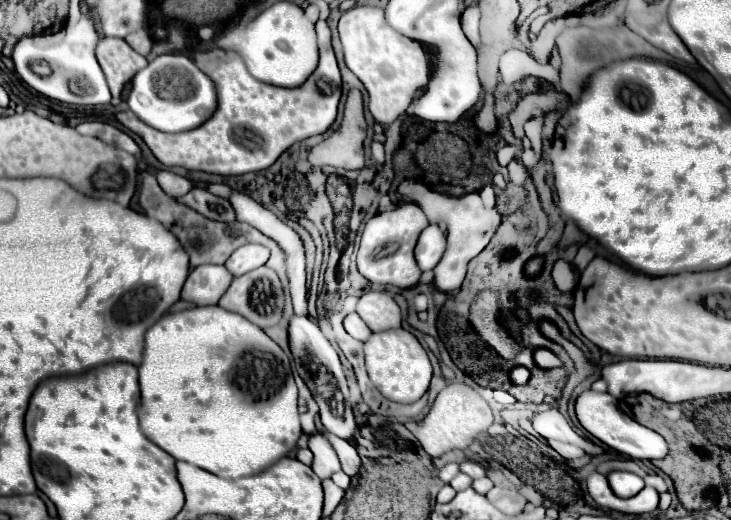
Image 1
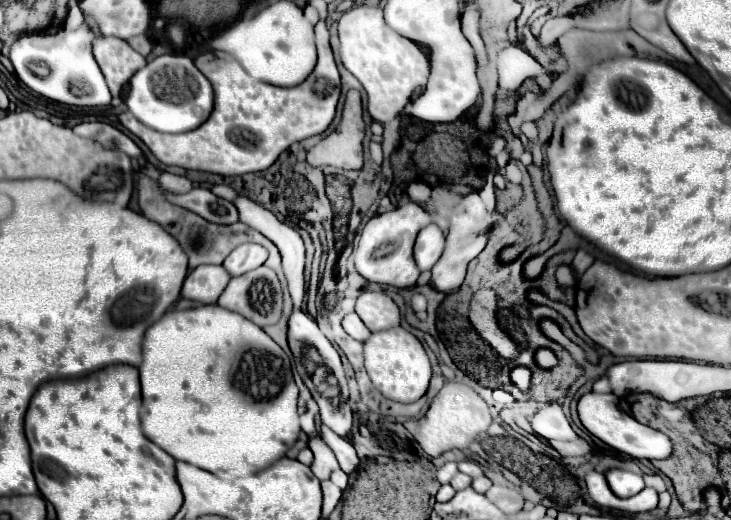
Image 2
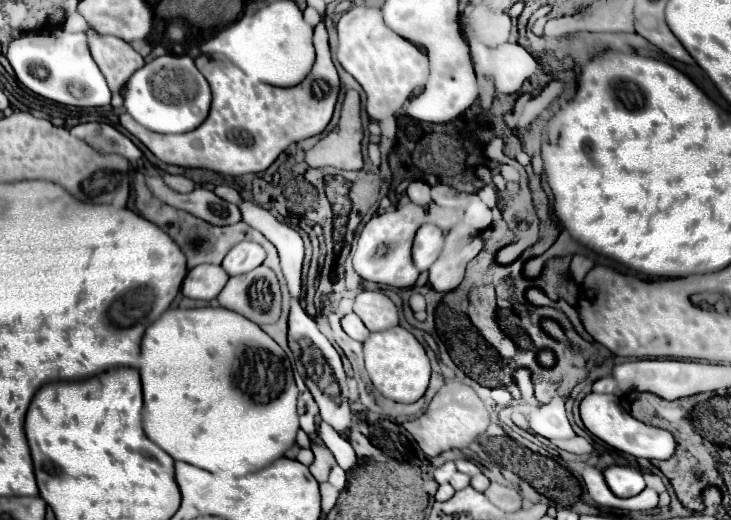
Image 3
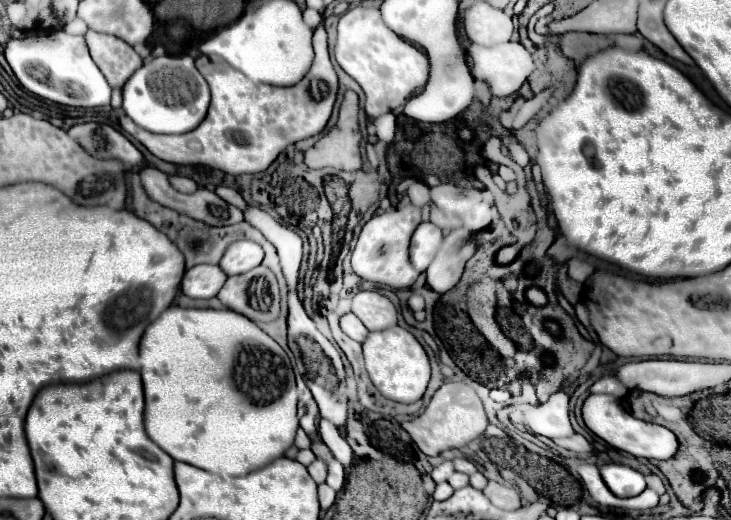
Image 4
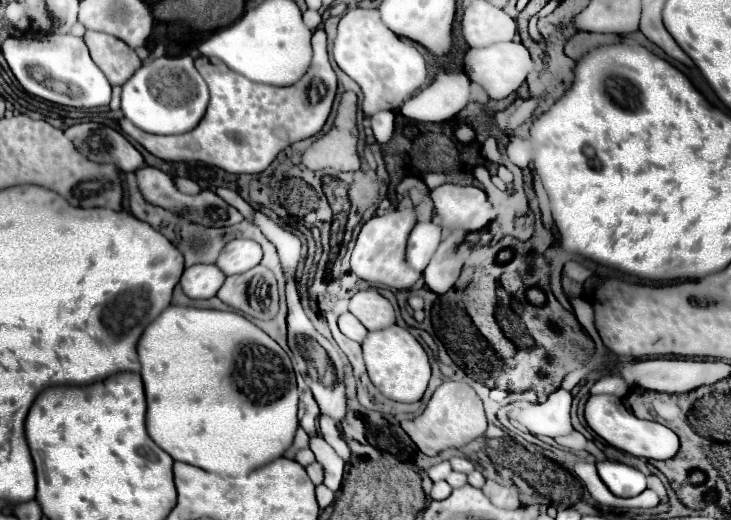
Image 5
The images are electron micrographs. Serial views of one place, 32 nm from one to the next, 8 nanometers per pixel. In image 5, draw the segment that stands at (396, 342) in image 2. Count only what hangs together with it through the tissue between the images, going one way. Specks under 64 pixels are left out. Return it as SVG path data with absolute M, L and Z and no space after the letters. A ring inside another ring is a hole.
M390 326L378 332L368 332L362 350L368 376L384 396L396 402L418 402L422 398L430 380L430 362L420 342L406 328Z

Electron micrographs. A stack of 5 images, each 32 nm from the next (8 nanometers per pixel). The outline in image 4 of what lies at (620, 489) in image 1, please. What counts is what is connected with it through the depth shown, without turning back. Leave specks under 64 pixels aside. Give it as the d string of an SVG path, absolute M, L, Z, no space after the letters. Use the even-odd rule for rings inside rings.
M604 464L604 466L600 466L600 474L602 474L604 482L608 484L608 488L620 498L636 496L646 488L644 476L630 466Z

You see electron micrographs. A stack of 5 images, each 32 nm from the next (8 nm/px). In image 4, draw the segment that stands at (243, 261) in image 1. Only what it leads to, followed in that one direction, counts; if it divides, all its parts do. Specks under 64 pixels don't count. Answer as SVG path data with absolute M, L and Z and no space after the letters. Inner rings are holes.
M238 240L236 244L230 244L226 254L220 260L220 268L228 274L244 274L252 268L256 268L264 260L264 250L260 244L252 240Z

